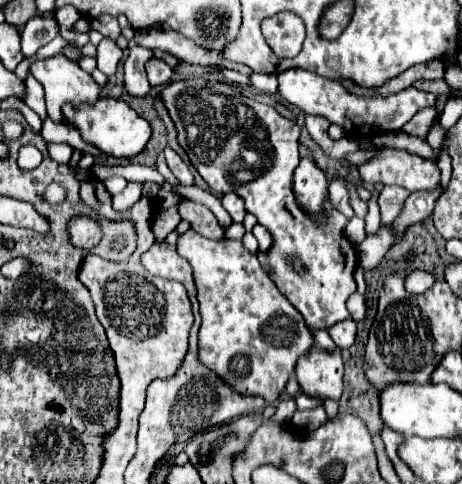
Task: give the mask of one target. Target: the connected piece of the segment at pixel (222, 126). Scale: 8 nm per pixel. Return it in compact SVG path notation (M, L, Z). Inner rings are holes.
M180 79L170 83L166 89L162 89L160 97L168 107L172 121L176 123L178 141L188 153L190 163L196 167L200 177L210 185L210 189L216 195L224 195L228 191L234 191L236 195L240 195L246 203L246 211L252 213L258 219L258 223L270 231L272 245L266 251L266 263L270 266L269 277L280 289L280 293L302 313L308 327L330 329L332 325L348 319L346 299L356 291L354 271L358 267L358 255L356 255L356 247L344 235L348 219L332 207L328 196L324 202L324 209L326 209L324 219L306 217L306 213L296 205L296 199L292 195L292 171L300 161L300 155L298 155L300 127L294 121L282 117L274 107L248 99L240 91L218 81ZM290 255L298 255L302 259L302 263L306 265L306 275L296 275L288 267L286 257Z

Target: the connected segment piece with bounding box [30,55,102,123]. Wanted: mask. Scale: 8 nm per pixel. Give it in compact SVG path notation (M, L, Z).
M64 55L36 61L30 67L30 73L46 91L48 117L54 123L60 121L60 107L64 103L96 103L102 93L102 87L92 79L92 75L76 67L76 63Z

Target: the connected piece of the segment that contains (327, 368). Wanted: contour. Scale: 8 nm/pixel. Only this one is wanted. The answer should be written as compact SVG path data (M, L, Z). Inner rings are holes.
M312 349L308 355L300 357L296 365L296 379L302 393L316 397L318 401L334 399L340 401L342 395L342 359L340 351L326 353L322 349Z

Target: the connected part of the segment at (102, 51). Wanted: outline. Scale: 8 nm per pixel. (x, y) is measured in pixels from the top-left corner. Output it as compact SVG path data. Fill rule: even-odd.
M104 39L100 45L98 45L98 55L96 55L96 61L98 61L98 69L106 75L106 77L112 77L116 73L116 67L122 59L122 49L110 41L110 39Z

